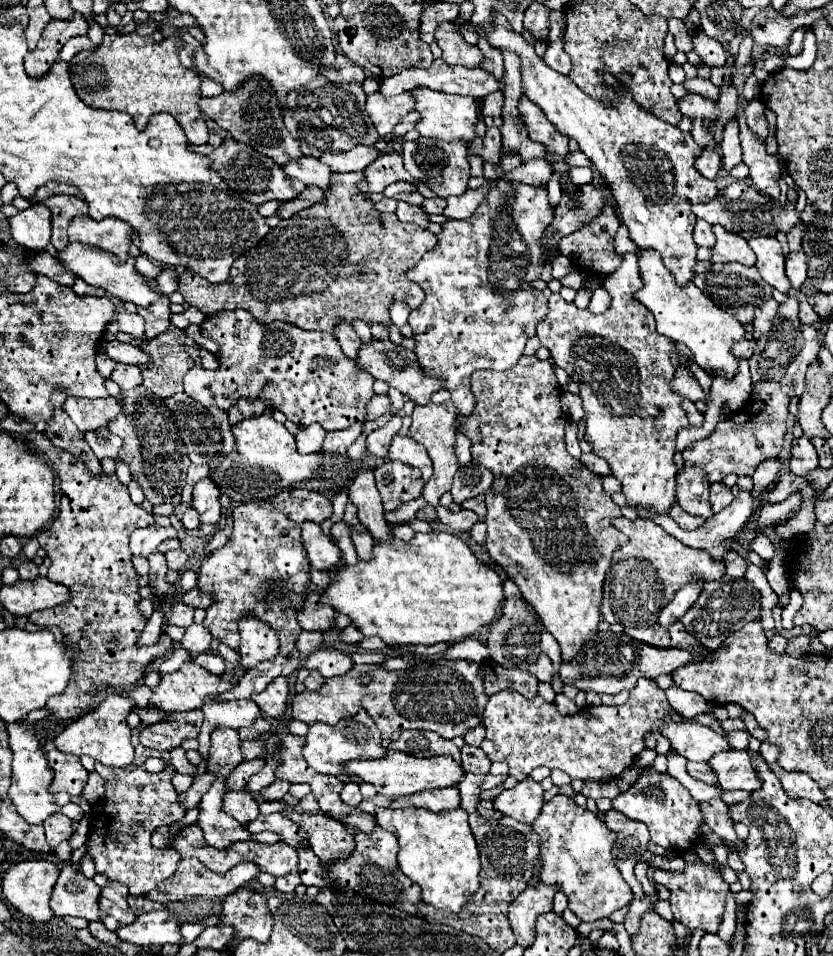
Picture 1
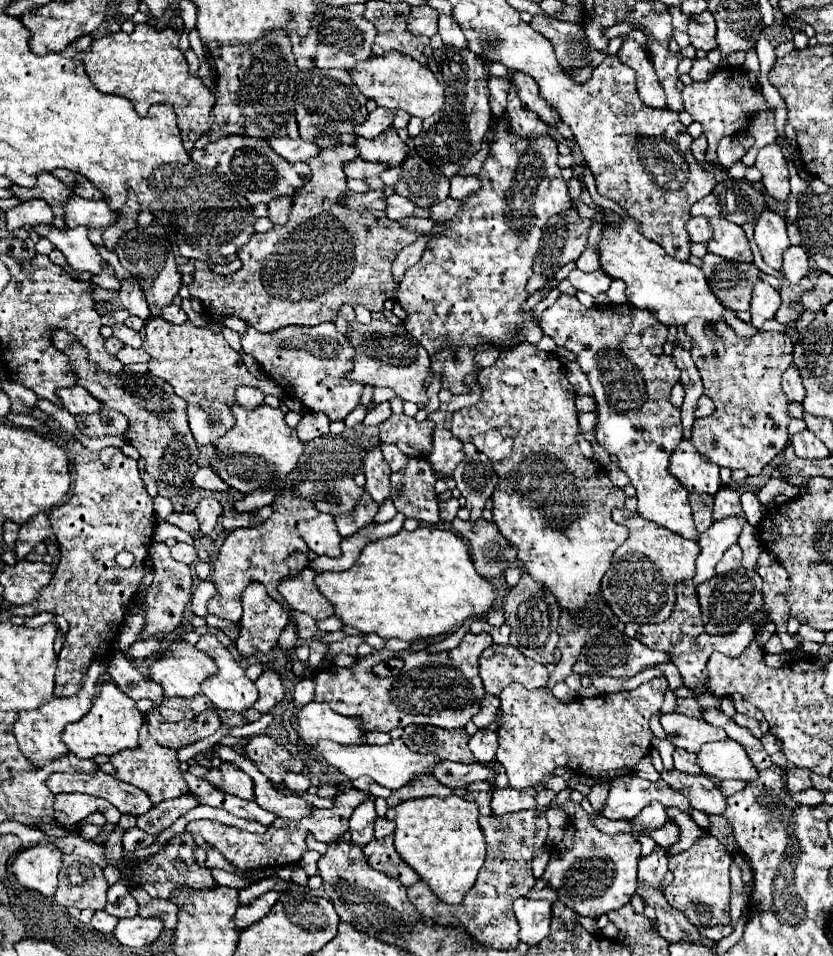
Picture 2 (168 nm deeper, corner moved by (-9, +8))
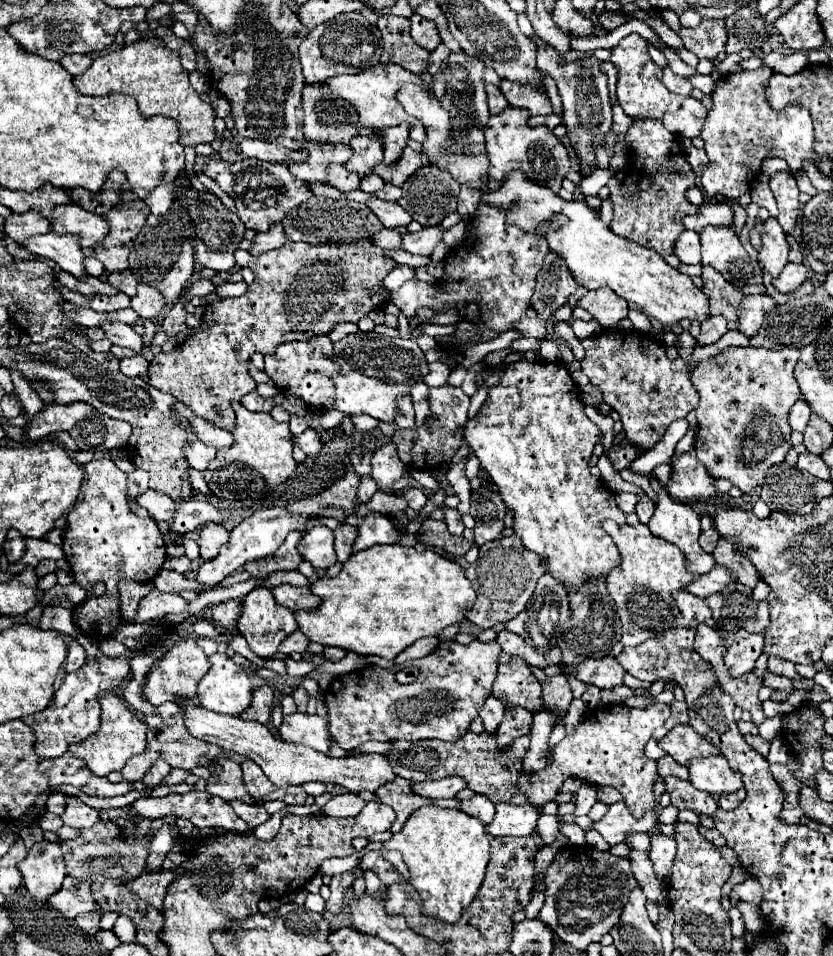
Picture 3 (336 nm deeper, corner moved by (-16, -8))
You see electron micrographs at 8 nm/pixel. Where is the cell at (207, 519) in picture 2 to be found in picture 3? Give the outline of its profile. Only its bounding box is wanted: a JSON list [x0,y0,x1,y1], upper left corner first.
[198,522,230,560]

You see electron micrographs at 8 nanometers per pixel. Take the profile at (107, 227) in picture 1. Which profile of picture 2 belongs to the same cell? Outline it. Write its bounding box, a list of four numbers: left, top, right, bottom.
[65,196,117,246]

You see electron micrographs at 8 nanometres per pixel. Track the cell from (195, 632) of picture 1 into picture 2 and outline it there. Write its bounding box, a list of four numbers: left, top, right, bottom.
[197,636,257,712]

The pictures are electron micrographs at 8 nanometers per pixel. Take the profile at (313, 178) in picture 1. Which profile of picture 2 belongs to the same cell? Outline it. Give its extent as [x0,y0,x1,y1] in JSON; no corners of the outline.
[269,138,319,162]

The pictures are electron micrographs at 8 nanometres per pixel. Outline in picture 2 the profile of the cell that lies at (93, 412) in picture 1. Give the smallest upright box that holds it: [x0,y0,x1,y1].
[57,386,101,414]

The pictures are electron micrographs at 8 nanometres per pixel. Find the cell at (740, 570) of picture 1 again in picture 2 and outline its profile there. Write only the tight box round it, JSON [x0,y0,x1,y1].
[717,544,743,574]

